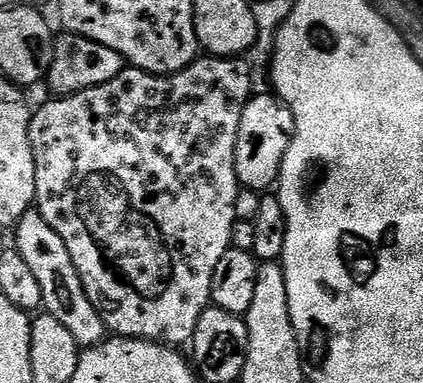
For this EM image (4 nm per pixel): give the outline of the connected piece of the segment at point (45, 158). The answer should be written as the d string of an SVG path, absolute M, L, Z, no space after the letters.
M200 56L195 62L190 63L184 70L179 70L177 74L151 74L145 70L137 70L135 68L124 68L114 80L110 80L101 86L94 88L86 88L77 94L69 94L67 96L56 96L48 102L39 111L33 113L32 123L28 129L30 136L30 144L34 152L34 172L36 173L36 201L35 209L40 211L42 220L46 220L46 224L50 224L50 228L54 228L54 232L58 232L58 236L62 236L62 240L66 243L66 249L70 252L70 260L74 260L74 268L78 268L78 276L84 285L86 296L90 300L90 304L98 312L98 316L104 321L105 327L113 335L121 338L141 338L147 342L158 342L173 348L180 348L191 343L194 336L194 328L198 324L198 320L202 316L202 312L208 309L212 301L212 281L214 280L214 268L218 268L218 260L222 260L222 256L226 256L226 252L232 246L232 229L238 221L236 216L236 201L241 192L240 181L236 175L234 168L234 148L238 140L238 123L242 120L242 108L246 108L248 99L253 97L252 90L252 70L244 63L243 57L234 58L218 58L215 56Z

